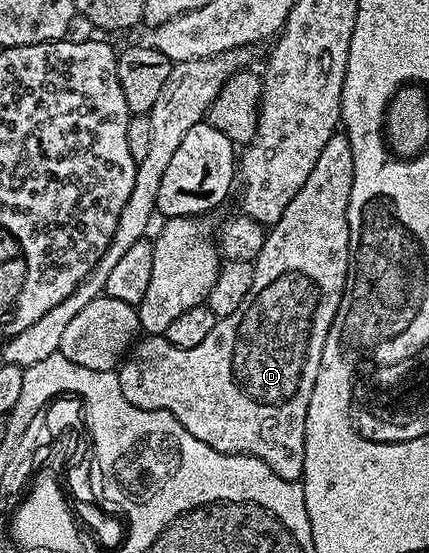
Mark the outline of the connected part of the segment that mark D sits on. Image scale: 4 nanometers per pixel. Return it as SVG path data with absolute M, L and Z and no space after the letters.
M337 133L330 137L330 141L326 141L326 146L322 148L322 153L318 156L314 169L310 169L310 177L306 177L306 185L302 185L302 189L298 191L294 201L290 201L290 205L286 205L286 213L282 213L282 217L278 217L278 221L271 224L270 230L265 234L262 249L254 261L256 269L254 285L250 289L250 293L246 293L246 301L242 301L242 305L238 305L238 309L234 309L234 313L230 313L228 319L217 319L214 329L206 336L206 341L194 345L194 349L178 349L163 335L141 338L127 352L126 358L118 367L120 388L126 401L130 401L130 405L141 407L147 411L169 411L187 431L194 433L194 437L198 437L198 441L206 441L206 445L210 445L210 449L218 449L227 455L253 455L266 465L270 465L270 469L274 469L274 473L278 473L278 477L293 481L299 480L304 474L306 413L310 405L310 397L314 393L314 381L318 381L324 342L332 328L332 319L340 308L340 297L344 294L344 286L348 284L350 266L348 202L350 201L350 189L353 185L354 161L350 153L350 141L347 135Z

